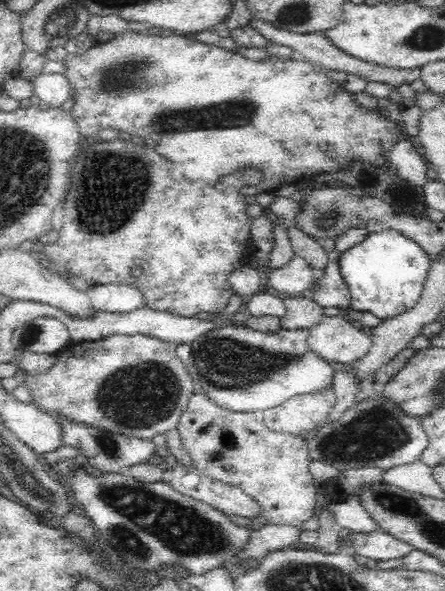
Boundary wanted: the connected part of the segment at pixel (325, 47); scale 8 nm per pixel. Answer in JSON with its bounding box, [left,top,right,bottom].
[247,18,420,87]

